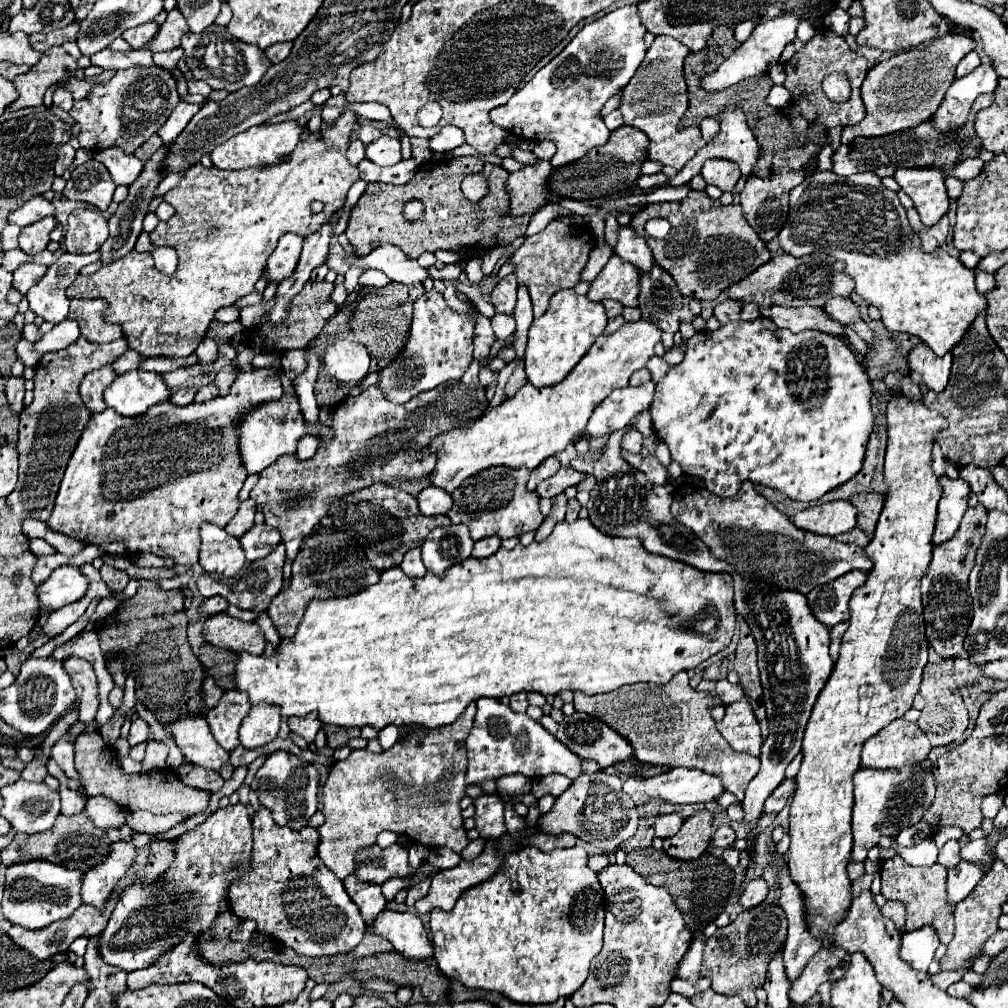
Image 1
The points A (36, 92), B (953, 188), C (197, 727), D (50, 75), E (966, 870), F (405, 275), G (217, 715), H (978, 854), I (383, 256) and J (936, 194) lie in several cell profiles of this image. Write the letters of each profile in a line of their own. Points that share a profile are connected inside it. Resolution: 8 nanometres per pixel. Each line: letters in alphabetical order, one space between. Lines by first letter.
A D
B
C
E
F I
G
H
J

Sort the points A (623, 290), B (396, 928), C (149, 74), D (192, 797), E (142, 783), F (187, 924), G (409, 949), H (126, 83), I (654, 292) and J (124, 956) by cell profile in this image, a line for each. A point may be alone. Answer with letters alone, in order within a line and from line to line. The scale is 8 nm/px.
A
B G
C H
D E
F J
I

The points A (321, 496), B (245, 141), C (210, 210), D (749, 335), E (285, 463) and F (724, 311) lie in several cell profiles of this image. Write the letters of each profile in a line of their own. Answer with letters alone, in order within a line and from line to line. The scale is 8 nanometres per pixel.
A E
B
C
D
F

